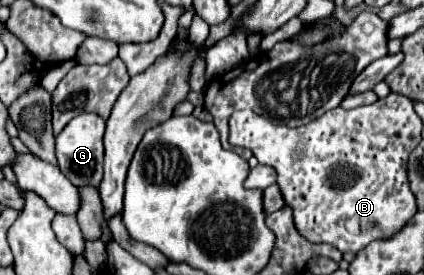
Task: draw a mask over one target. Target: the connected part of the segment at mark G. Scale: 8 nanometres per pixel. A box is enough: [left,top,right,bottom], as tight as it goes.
[57,114,105,186]

